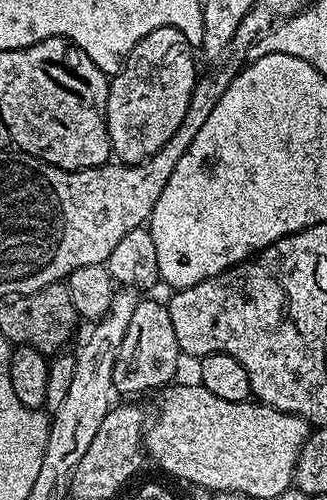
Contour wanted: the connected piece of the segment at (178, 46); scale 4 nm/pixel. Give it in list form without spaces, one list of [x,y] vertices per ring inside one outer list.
[[[160,26],[150,32],[143,40],[133,46],[124,61],[124,66],[111,79],[108,87],[108,103],[106,104],[106,124],[112,145],[112,153],[121,163],[139,164],[150,156],[154,156],[178,132],[178,124],[182,124],[182,116],[186,116],[192,89],[198,77],[194,47],[186,40],[186,36],[173,26]]]

